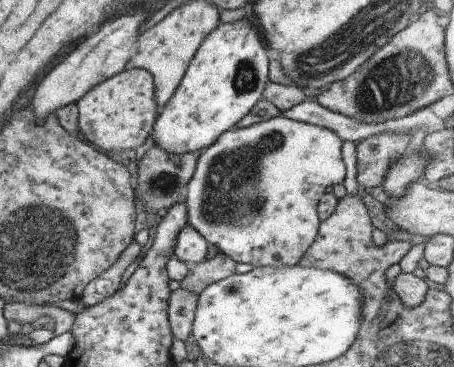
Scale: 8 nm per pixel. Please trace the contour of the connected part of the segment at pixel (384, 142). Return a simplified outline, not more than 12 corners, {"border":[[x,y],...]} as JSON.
{"border":[[379,133],[355,143],[358,185],[378,187],[410,133]]}

